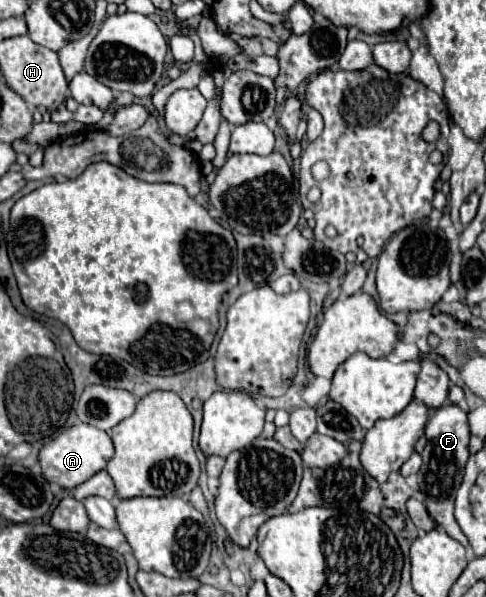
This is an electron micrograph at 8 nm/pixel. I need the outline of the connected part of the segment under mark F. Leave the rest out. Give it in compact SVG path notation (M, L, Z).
M445 403L439 409L435 409L427 421L425 427L425 437L427 437L427 447L421 453L423 457L423 465L417 473L417 481L419 481L419 491L427 497L427 509L431 519L443 529L447 531L449 537L453 537L455 541L459 541L465 549L469 549L467 537L463 535L463 531L459 529L455 517L453 517L453 501L455 501L455 493L463 481L463 469L465 463L469 459L469 421L467 421L467 413L453 403Z

